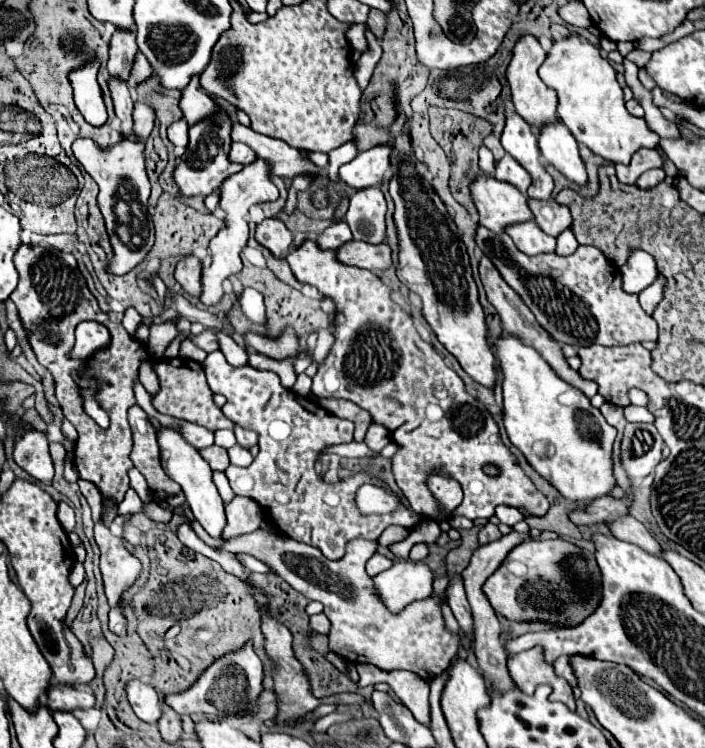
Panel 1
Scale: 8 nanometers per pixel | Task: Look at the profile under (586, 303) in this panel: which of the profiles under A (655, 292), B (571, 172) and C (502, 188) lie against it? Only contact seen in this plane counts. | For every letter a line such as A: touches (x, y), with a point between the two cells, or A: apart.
A: touches (642, 306)
B: apart
C: touches (489, 229)

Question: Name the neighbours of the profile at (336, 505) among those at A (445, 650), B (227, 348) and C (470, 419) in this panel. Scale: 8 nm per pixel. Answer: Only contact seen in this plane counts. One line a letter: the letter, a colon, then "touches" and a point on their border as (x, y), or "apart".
A: touches (321, 551)
B: touches (228, 361)
C: touches (414, 512)

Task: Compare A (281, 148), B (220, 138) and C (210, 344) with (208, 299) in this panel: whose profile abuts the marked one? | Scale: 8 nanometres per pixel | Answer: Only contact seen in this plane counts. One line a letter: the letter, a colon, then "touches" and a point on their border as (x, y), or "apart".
A: touches (266, 162)
B: touches (227, 177)
C: apart

